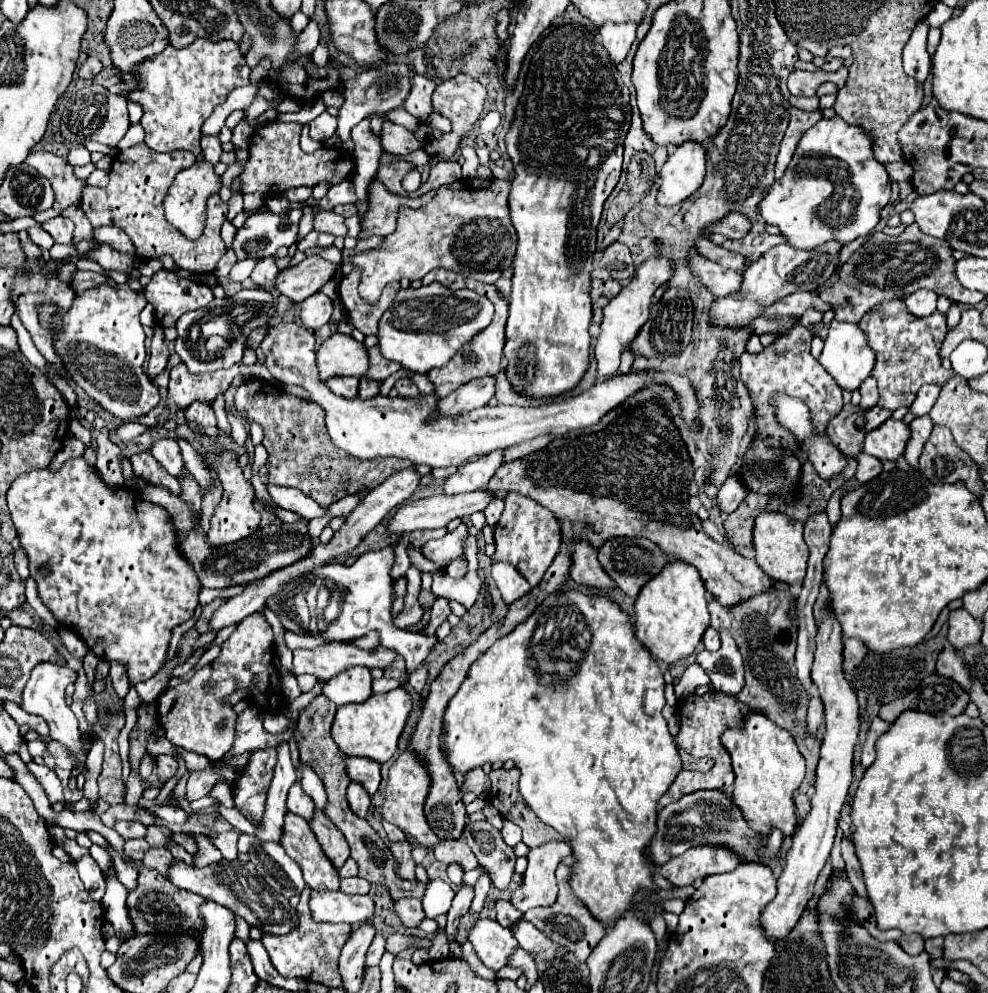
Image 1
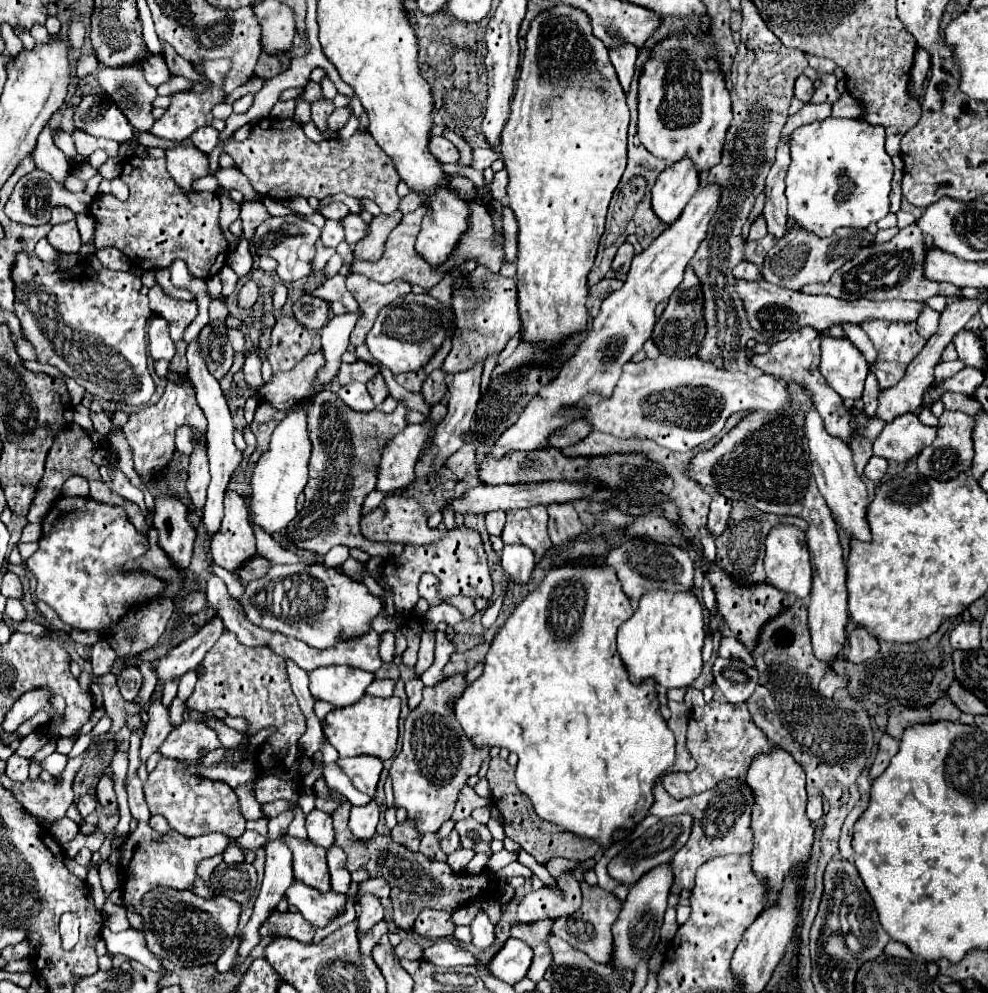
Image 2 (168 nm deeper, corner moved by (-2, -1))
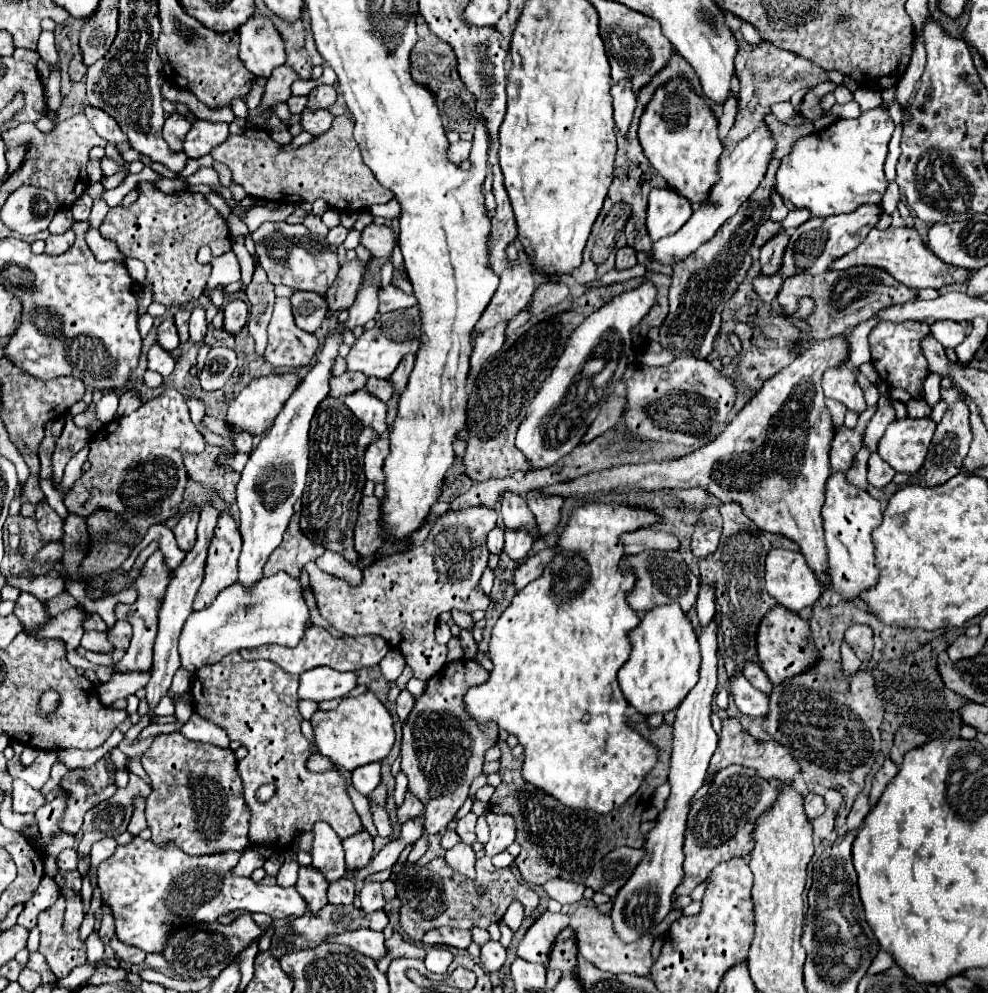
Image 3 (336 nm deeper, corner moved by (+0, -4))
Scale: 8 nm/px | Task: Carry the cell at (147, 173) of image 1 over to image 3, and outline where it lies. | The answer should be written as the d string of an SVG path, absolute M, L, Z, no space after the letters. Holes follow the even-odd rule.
M141 182L137 186L139 190L139 198L123 208L123 206L115 206L107 212L99 232L103 238L111 240L117 244L119 252L125 258L137 258L145 264L147 268L147 282L153 286L153 300L165 304L165 306L183 306L195 298L201 296L207 278L211 274L211 264L199 264L197 262L197 250L207 244L213 252L213 256L221 256L223 252L231 250L231 234L229 234L229 226L225 222L225 218L221 218L221 214L207 202L207 198L203 194L177 194L177 196L169 196L165 192L161 192L159 188L155 188L151 182Z

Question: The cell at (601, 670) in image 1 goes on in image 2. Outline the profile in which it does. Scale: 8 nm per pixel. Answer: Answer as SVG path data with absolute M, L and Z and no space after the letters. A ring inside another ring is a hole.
M567 563L561 567L551 569L545 579L539 583L535 591L531 591L521 603L515 605L511 615L505 619L503 627L495 633L489 653L485 657L485 671L483 675L473 681L461 699L455 703L455 715L457 721L463 725L467 737L477 745L491 745L491 747L507 747L509 751L519 755L515 771L515 782L520 791L529 795L535 807L535 813L541 819L547 819L551 823L561 825L563 829L579 835L579 837L591 837L595 839L601 849L609 849L613 845L611 837L617 829L633 829L639 821L645 819L651 803L653 803L653 787L655 779L663 775L675 761L675 737L669 731L665 719L659 715L659 701L655 693L655 683L647 681L641 685L629 683L627 671L623 667L623 661L615 647L615 635L621 623L625 623L633 615L633 607L625 593L621 591L621 583L617 579L617 573L609 565L597 565L597 563Z

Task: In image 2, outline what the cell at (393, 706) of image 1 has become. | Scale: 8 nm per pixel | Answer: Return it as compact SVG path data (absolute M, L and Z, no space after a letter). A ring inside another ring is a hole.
M363 695L355 705L339 707L325 715L323 719L323 733L327 741L339 751L339 757L357 757L357 755L373 755L381 761L391 759L397 747L397 721L399 721L401 701L399 697L375 697Z

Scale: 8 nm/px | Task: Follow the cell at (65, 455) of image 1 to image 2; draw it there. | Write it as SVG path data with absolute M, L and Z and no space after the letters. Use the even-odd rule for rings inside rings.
M69 425L69 427L65 427L63 431L59 431L59 433L55 435L53 445L51 445L49 455L47 455L47 461L45 461L45 475L43 475L43 479L39 481L37 495L35 495L35 499L33 499L33 503L31 503L31 509L29 509L29 515L27 515L29 523L41 523L41 521L45 519L45 515L49 513L49 507L53 505L53 499L57 499L57 495L61 493L61 485L63 485L69 477L73 477L73 475L81 475L81 477L85 477L85 479L89 481L89 485L91 485L91 499L99 499L101 503L109 503L109 505L115 505L115 507L123 507L125 499L123 499L121 495L113 493L113 491L101 481L99 469L97 469L97 467L93 465L93 461L91 461L93 451L95 451L93 441L81 431L79 425L73 425L73 427Z

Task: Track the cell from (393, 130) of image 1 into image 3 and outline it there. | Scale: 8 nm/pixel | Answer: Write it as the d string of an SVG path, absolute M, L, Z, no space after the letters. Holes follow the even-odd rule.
M455 142L455 144L449 144L447 148L447 158L453 162L453 164L459 164L463 160L469 158L469 152L471 152L471 142Z

